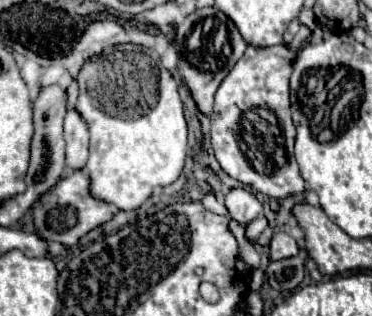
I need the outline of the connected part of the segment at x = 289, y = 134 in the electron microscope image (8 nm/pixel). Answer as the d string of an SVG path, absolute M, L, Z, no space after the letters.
M300 25L299 34L291 43L275 47L249 45L215 93L215 109L211 115L215 159L227 175L275 199L305 193L305 181L293 155L295 125L289 109L289 77L293 59L310 35L309 28Z

